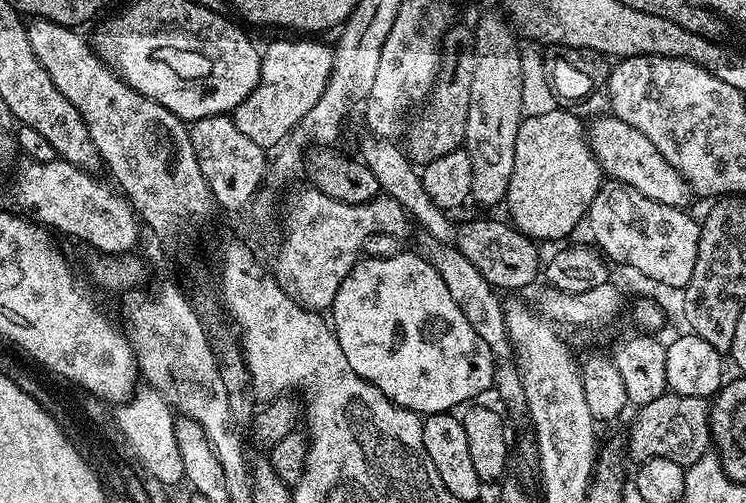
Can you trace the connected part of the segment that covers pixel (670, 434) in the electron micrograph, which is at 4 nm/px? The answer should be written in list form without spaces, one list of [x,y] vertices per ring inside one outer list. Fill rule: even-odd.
[[[664,393],[653,402],[641,405],[629,430],[626,452],[637,463],[644,463],[650,458],[668,458],[682,465],[693,464],[704,456],[711,443],[709,430],[709,401],[705,397]]]

